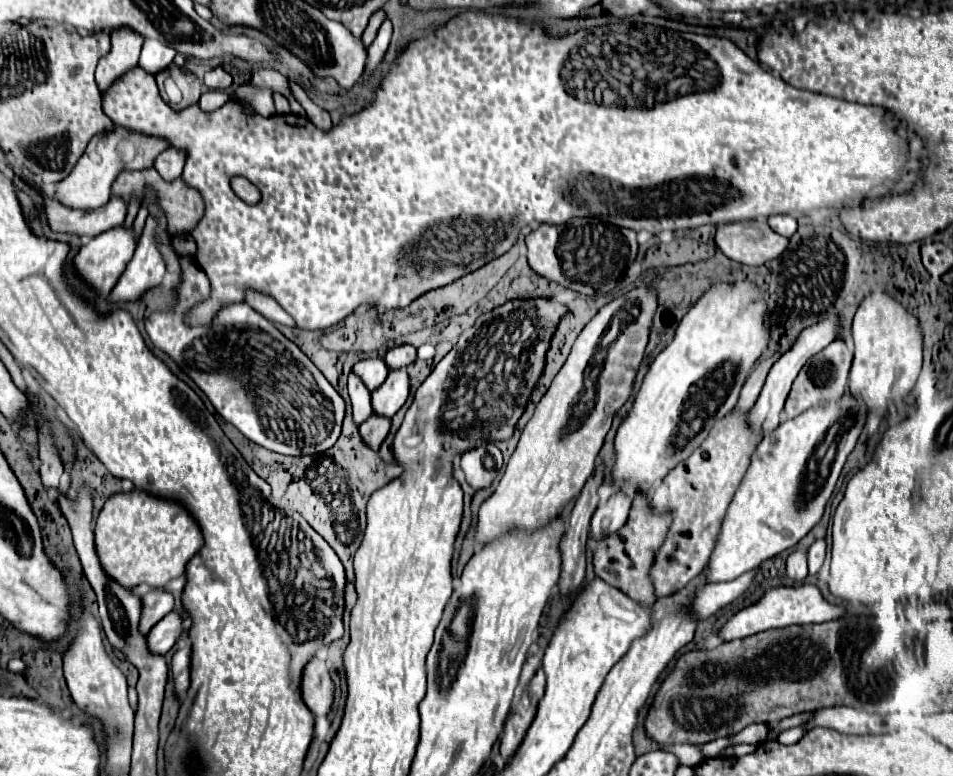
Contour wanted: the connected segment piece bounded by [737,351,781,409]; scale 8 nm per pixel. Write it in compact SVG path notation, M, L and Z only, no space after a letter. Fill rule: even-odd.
M779 351L773 353L771 357L763 359L763 361L753 369L753 373L749 375L749 379L745 381L745 385L743 385L743 389L741 389L741 397L739 397L737 407L741 407L741 409L749 409L749 407L755 405L755 399L759 397L759 391L763 389L763 383L765 383L765 377L767 377L767 371L769 371L771 365L775 363L775 359L779 359L779 355L781 355Z

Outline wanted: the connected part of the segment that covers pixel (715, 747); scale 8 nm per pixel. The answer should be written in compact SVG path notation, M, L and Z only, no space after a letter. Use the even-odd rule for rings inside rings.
M715 739L701 746L702 753L705 758L716 757L723 749L730 746L730 739Z

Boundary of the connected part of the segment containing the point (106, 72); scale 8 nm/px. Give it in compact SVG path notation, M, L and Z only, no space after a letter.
M119 27L119 31L111 33L111 49L99 59L95 73L99 91L105 91L125 71L137 67L143 41L143 35L135 35L131 27Z

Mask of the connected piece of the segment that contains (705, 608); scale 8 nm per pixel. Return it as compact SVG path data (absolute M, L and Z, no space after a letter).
M749 571L733 581L709 583L709 585L699 587L695 593L693 607L691 607L693 615L697 615L697 619L705 619L705 617L713 615L717 609L721 609L723 605L737 599L749 587L749 581L753 581L753 577L755 577L755 571Z

